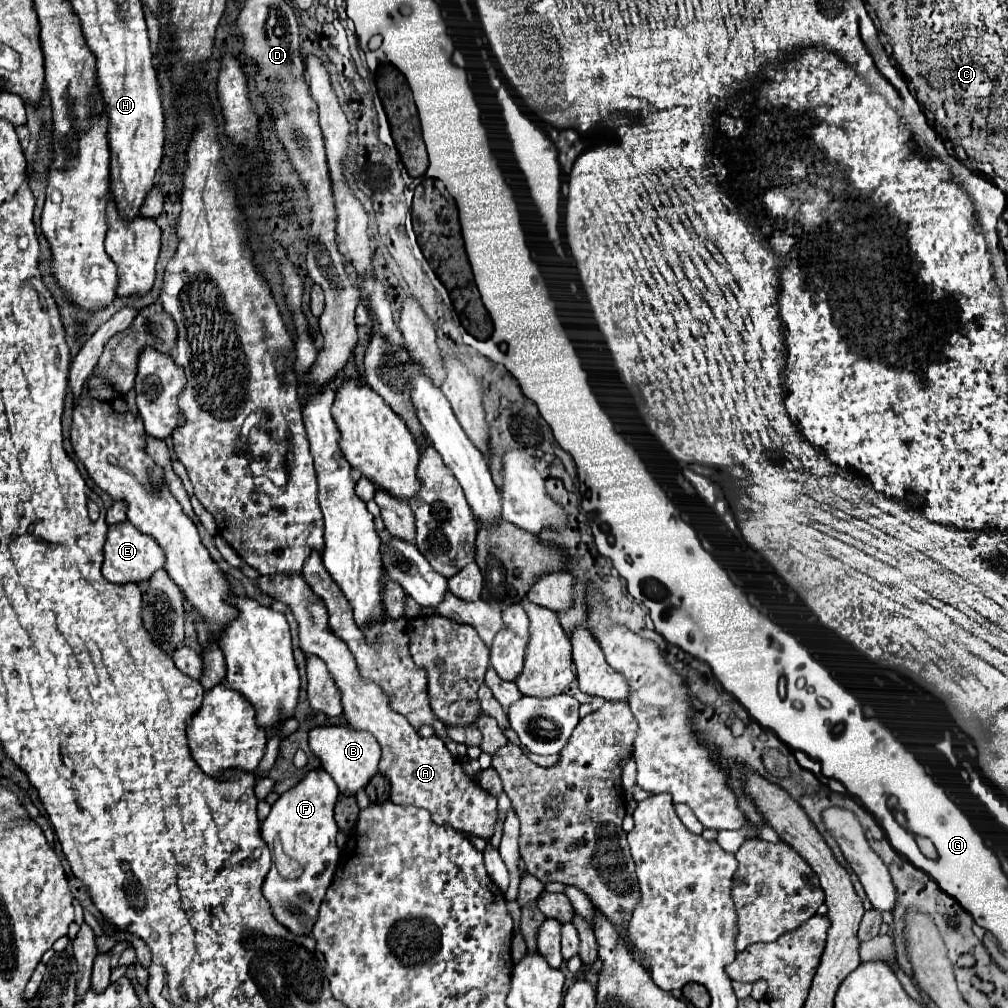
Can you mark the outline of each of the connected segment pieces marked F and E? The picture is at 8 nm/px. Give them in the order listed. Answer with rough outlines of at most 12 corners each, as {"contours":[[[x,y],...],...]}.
{"contours":[[[309,771],[259,829],[301,865],[261,887],[277,923],[311,935],[337,869],[337,785]],[[129,521],[109,527],[103,575],[147,581],[165,555]]]}

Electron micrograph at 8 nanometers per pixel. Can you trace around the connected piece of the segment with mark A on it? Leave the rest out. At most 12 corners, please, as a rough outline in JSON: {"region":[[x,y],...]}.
{"region":[[301,575],[257,579],[327,663],[343,715],[381,745],[391,801],[489,841],[497,797],[363,679]]}

